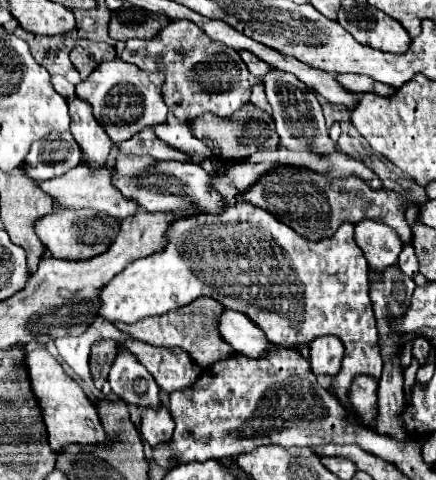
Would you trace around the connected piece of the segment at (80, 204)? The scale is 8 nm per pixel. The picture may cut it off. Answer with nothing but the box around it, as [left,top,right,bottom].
[39,163,139,221]

